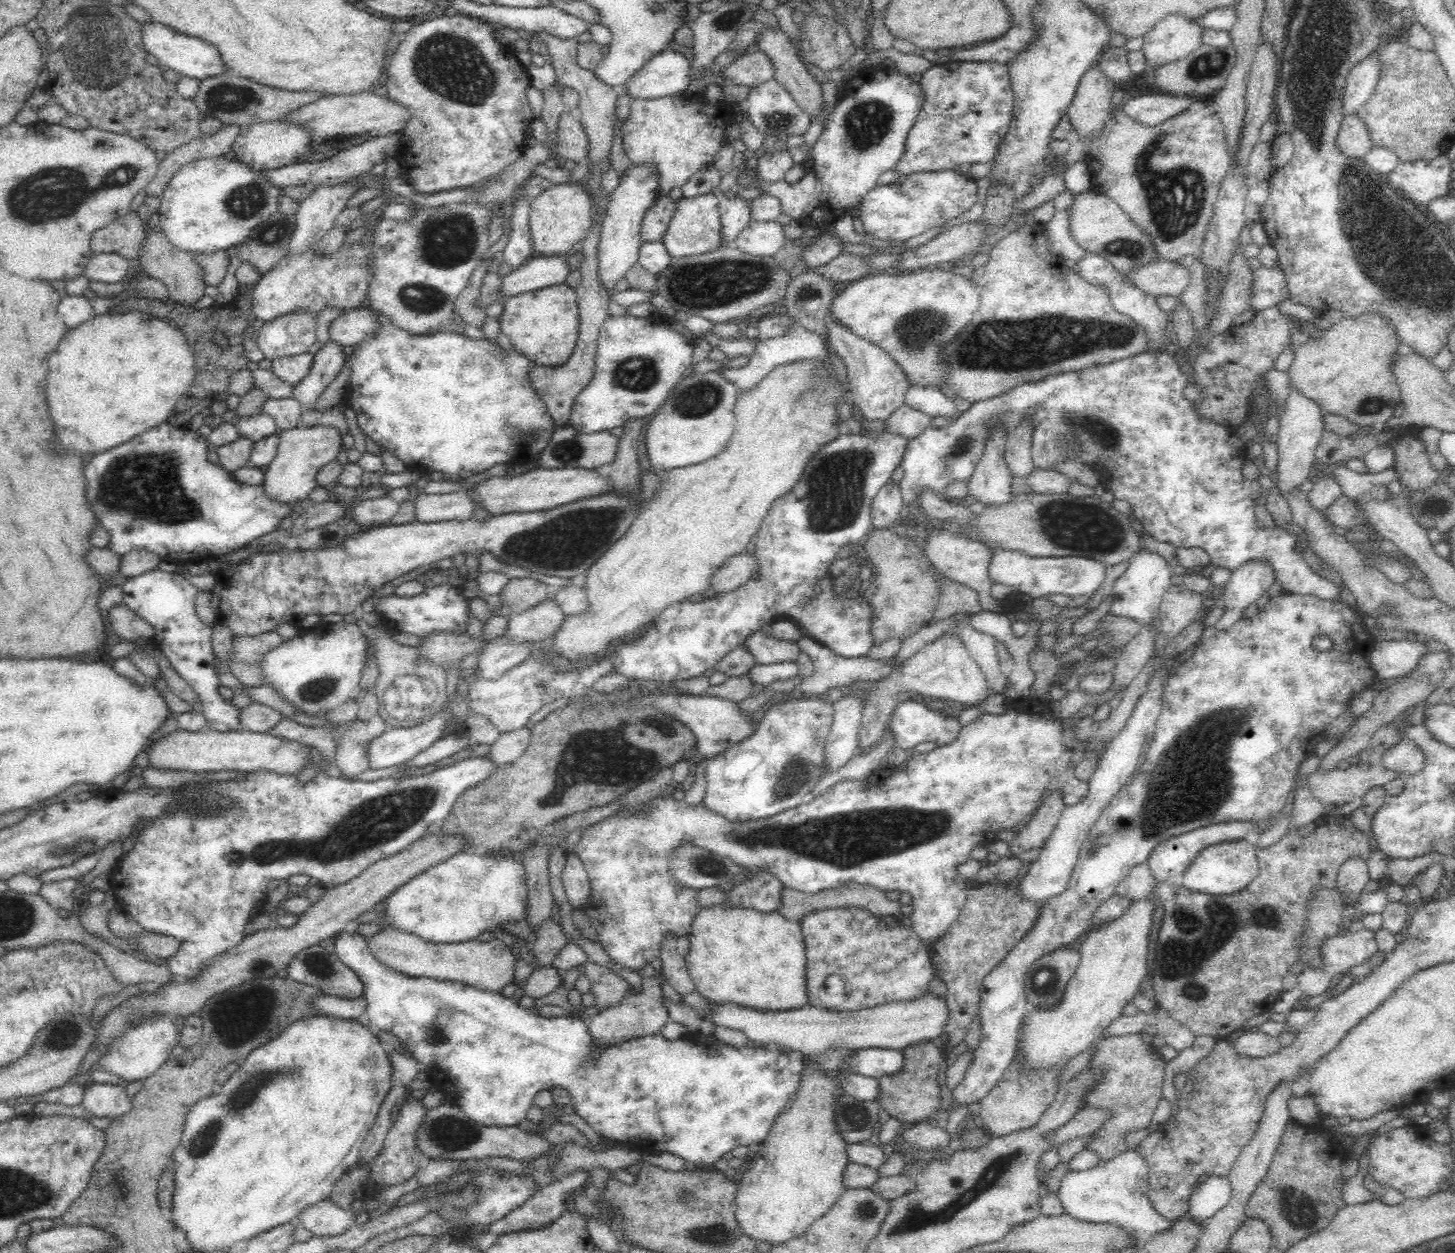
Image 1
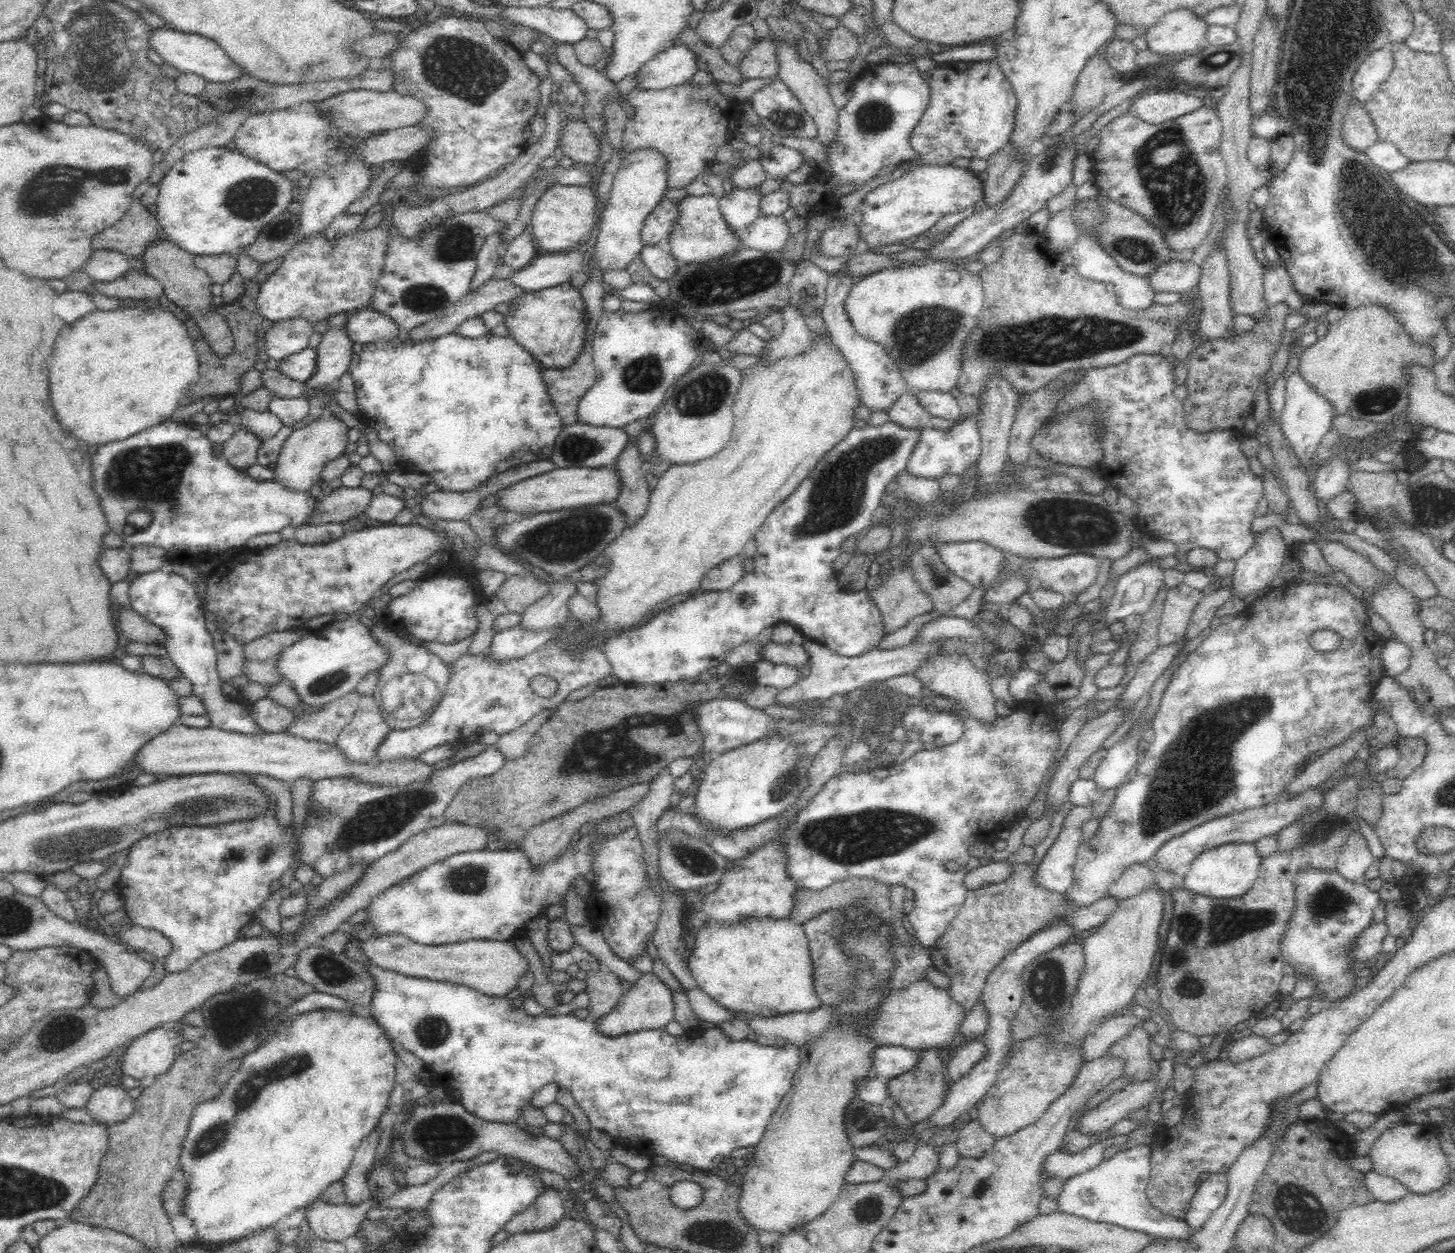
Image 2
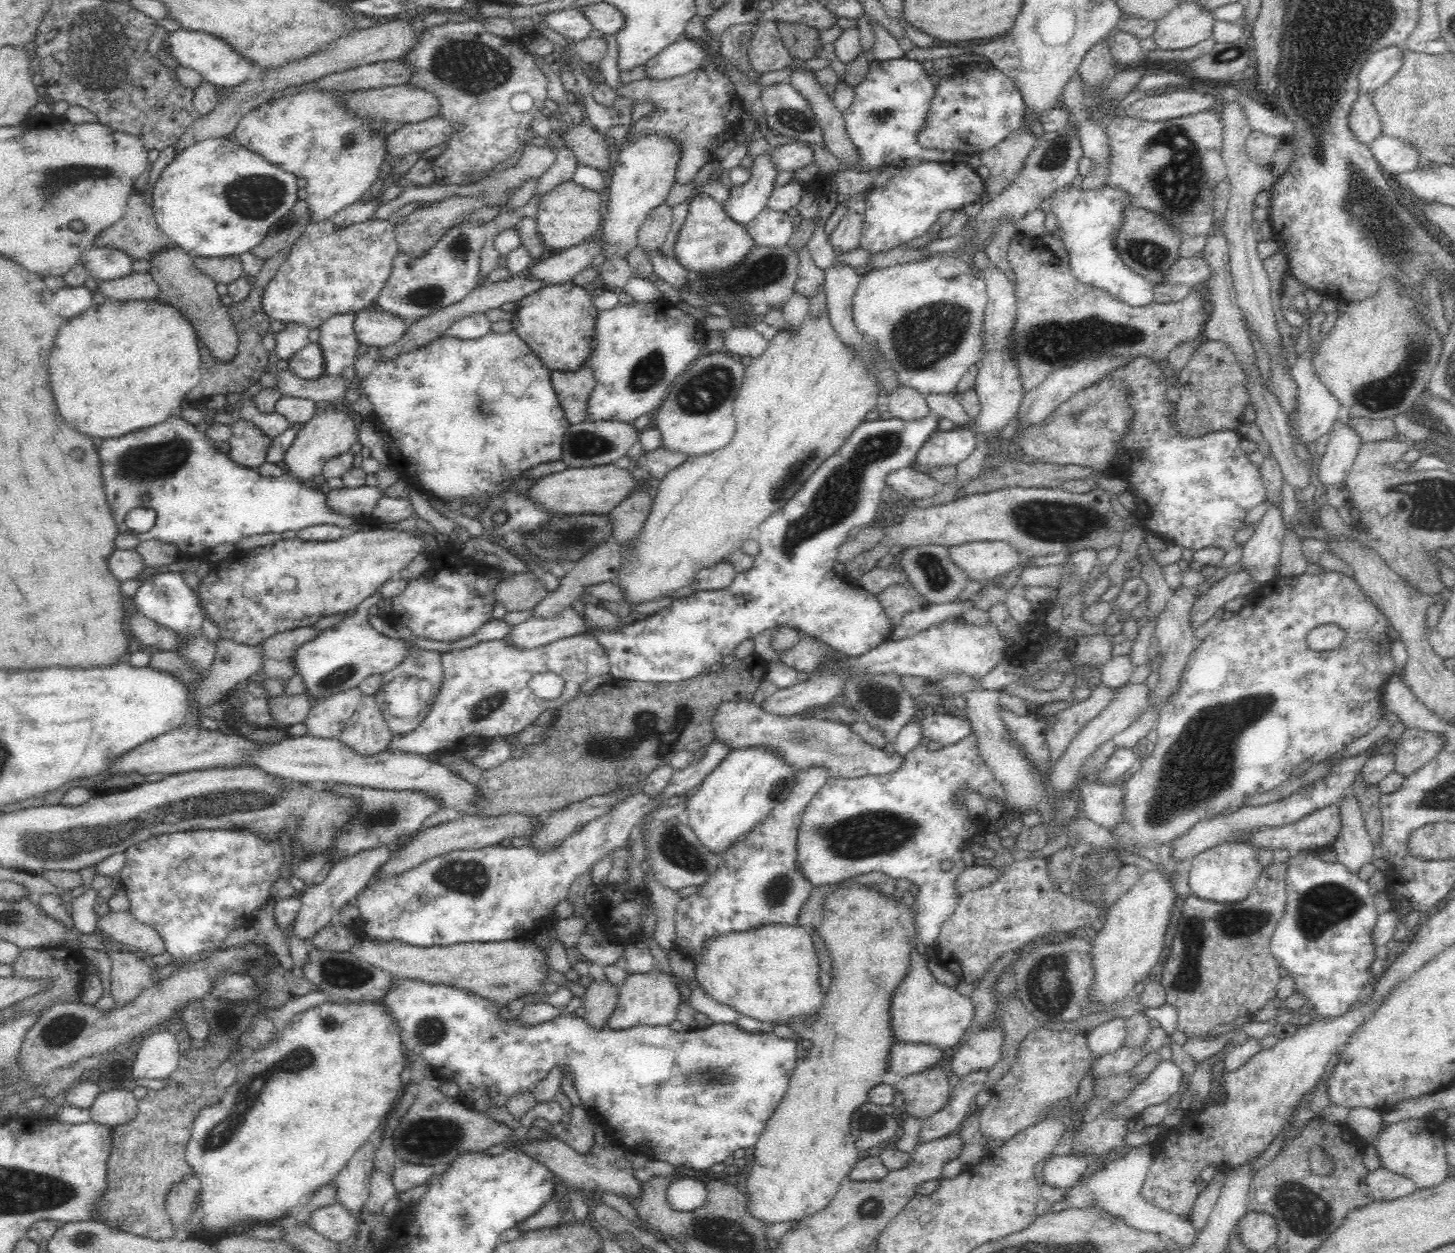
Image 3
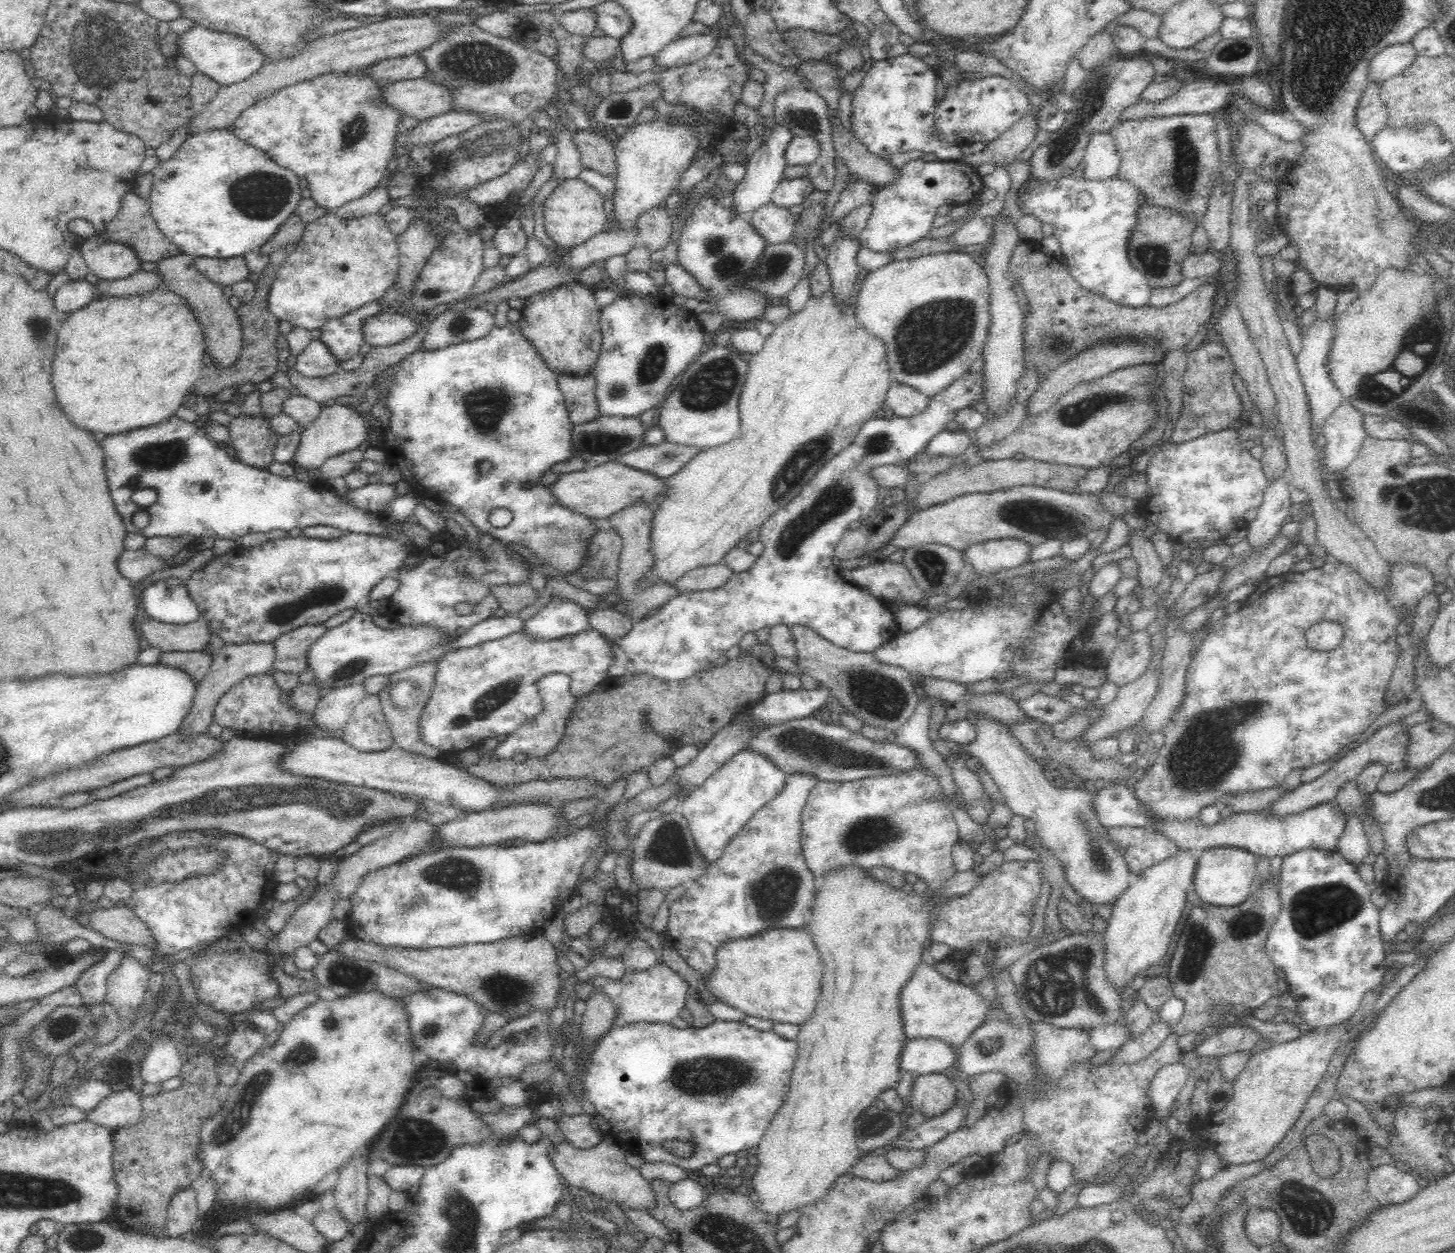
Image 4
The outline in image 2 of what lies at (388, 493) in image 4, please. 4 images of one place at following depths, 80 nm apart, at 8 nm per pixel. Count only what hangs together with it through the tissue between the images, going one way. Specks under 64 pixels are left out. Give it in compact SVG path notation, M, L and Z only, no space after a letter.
M361 486L334 489L330 496L318 499L313 513L309 516L309 524L348 521L363 513L372 498L374 498L372 491Z

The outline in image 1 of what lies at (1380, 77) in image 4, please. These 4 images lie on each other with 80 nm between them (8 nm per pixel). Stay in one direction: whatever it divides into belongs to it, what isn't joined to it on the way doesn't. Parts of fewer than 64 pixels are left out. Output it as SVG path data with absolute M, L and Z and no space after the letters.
M1374 52L1350 69L1342 97L1344 115L1358 112L1368 102L1380 76L1379 64L1377 53Z

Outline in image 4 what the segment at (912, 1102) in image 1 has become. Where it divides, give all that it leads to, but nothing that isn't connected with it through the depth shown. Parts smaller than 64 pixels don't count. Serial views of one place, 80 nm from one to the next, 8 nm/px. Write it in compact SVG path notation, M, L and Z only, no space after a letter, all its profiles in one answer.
M944 1073L917 1075L908 1098L909 1112L919 1111L926 1118L948 1112L960 1093Z

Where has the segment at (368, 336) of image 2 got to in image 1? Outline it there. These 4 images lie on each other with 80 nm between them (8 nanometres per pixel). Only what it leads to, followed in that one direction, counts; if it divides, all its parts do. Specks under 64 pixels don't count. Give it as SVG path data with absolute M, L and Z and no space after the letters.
M367 306L344 310L331 322L328 328L329 340L350 350L366 336L373 336L380 325L376 312Z

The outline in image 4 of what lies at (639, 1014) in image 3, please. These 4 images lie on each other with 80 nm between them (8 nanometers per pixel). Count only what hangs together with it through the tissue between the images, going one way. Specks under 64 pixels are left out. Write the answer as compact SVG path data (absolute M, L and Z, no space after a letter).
M659 962L649 970L632 971L627 970L626 974L619 980L621 991L617 998L619 1005L618 1018L622 1024L630 1022L672 1022L679 1016L679 1010L685 1007L684 1000L688 995L689 984L673 972L664 962Z

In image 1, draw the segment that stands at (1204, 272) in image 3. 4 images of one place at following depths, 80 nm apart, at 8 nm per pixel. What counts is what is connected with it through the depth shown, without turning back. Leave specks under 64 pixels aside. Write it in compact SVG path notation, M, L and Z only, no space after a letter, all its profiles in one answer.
M1152 261L1125 273L1125 278L1142 292L1152 296L1182 296L1189 284L1189 269L1176 261Z

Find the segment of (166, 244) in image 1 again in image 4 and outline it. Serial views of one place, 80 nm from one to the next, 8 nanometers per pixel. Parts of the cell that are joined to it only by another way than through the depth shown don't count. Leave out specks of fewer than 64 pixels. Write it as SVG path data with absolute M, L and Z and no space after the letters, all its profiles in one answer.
M181 252L156 261L156 272L163 278L159 288L175 292L178 296L183 296L183 300L187 300L187 305L201 326L206 342L206 353L218 368L231 369L234 362L238 362L243 348L243 331L239 315L230 306L228 297L222 293L223 285L212 282L206 275L203 275L195 267L194 259L192 255Z

